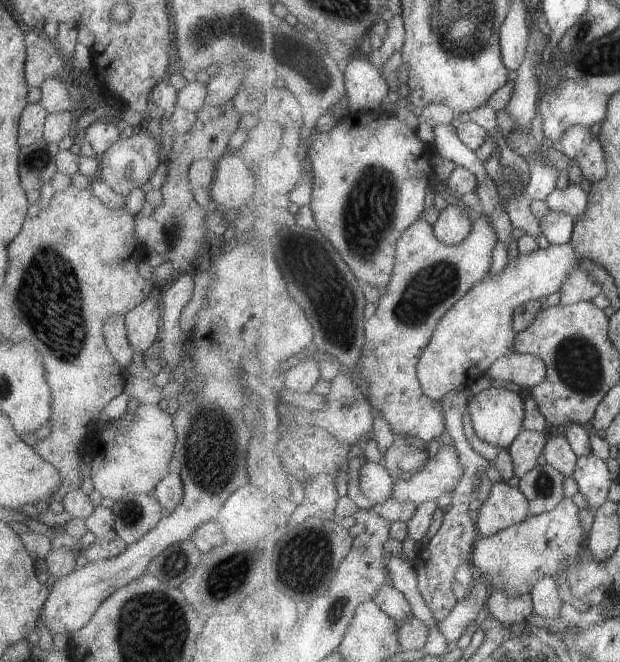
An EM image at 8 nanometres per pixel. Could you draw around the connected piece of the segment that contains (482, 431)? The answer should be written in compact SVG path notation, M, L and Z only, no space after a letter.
M489 387L476 394L469 409L473 416L473 426L476 435L483 441L499 448L509 449L520 434L524 432L527 420L527 403L520 393L508 388Z

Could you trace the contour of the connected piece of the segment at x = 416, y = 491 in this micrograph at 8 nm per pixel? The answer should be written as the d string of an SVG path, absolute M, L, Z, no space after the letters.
M456 445L446 446L409 480L400 478L393 498L403 503L414 501L419 505L436 501L446 492L454 492L464 473L465 466Z

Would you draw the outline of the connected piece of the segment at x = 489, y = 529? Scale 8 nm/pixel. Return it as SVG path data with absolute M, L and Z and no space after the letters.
M502 480L494 484L490 497L476 516L481 537L491 537L527 521L531 502L520 487L512 487Z

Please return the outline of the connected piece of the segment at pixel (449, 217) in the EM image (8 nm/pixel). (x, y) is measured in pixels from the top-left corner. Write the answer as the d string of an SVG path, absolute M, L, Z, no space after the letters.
M450 205L440 212L435 225L438 238L447 245L459 245L472 234L472 220L466 210L459 205Z

